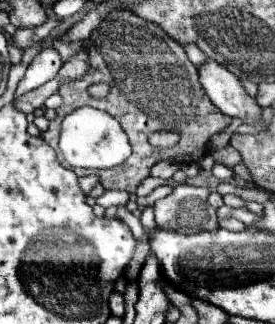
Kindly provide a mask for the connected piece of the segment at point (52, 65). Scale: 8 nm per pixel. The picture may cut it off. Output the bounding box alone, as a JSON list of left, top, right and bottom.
[16,46,62,98]

